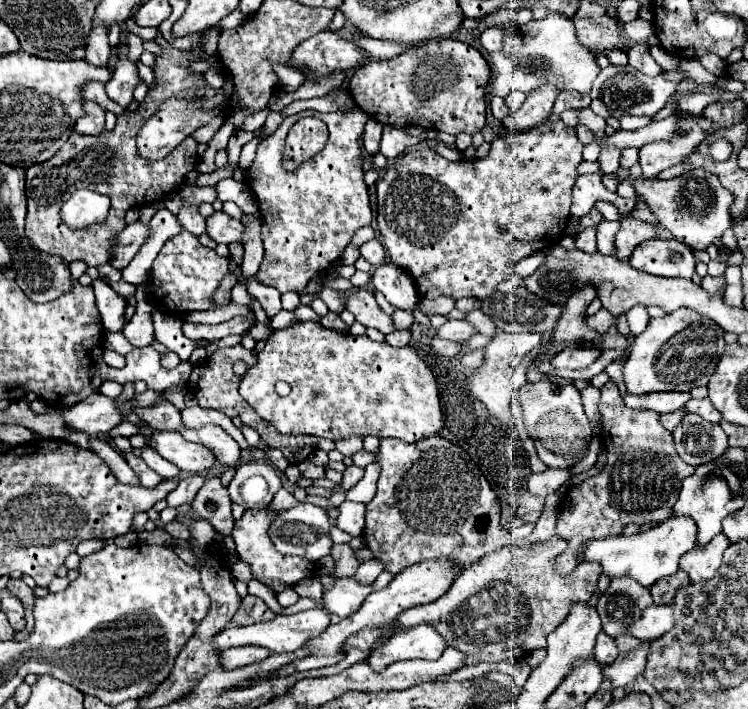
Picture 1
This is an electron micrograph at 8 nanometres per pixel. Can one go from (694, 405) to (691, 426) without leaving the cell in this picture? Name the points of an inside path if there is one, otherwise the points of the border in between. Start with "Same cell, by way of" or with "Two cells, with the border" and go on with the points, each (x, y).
Two cells, with the border (686, 411), (692, 412), (693, 414), (698, 414), (699, 416), (705, 418), (705, 420), (713, 422), (713, 424), (720, 424)

